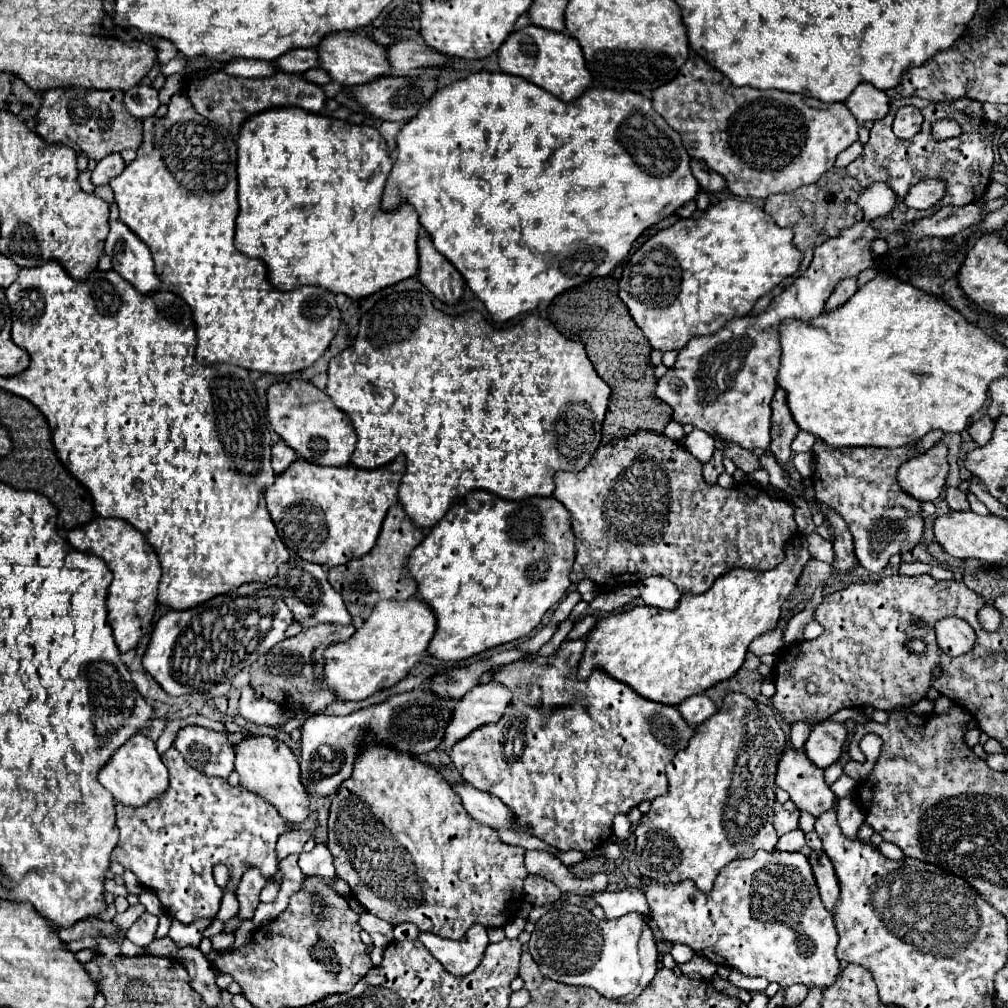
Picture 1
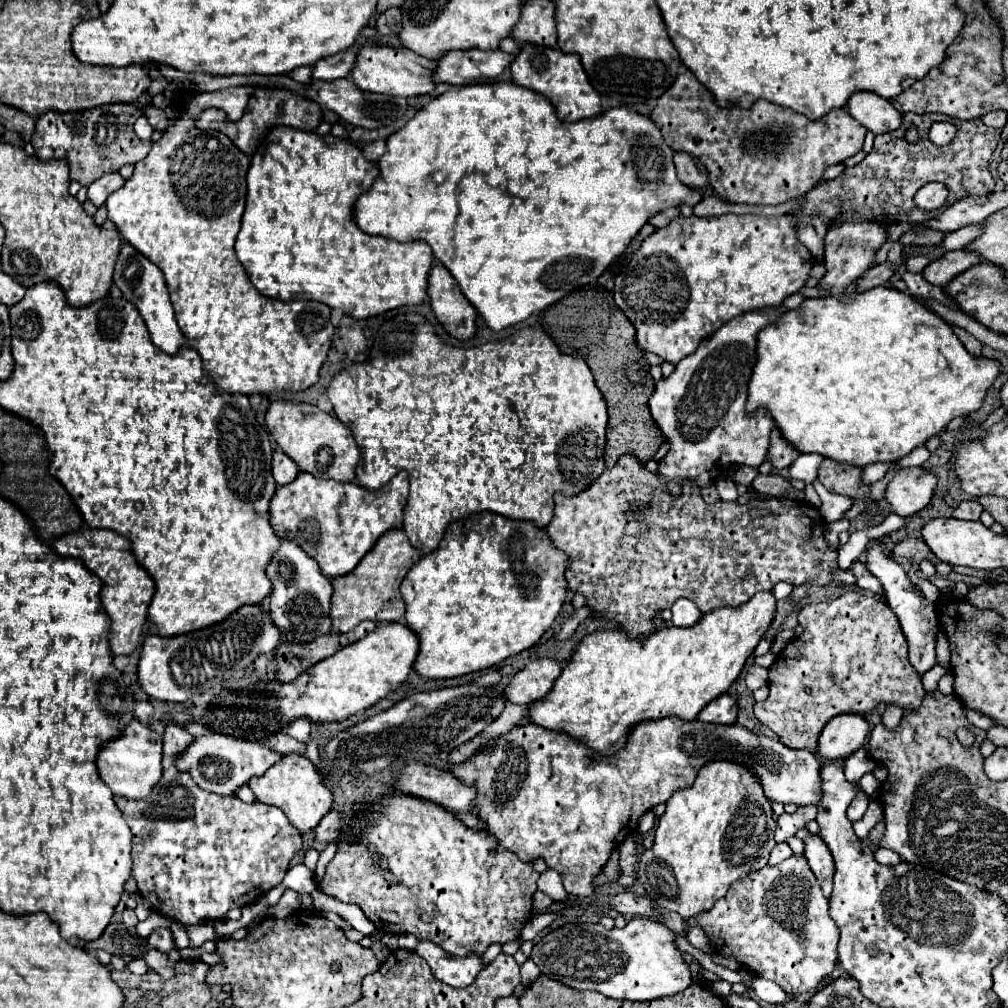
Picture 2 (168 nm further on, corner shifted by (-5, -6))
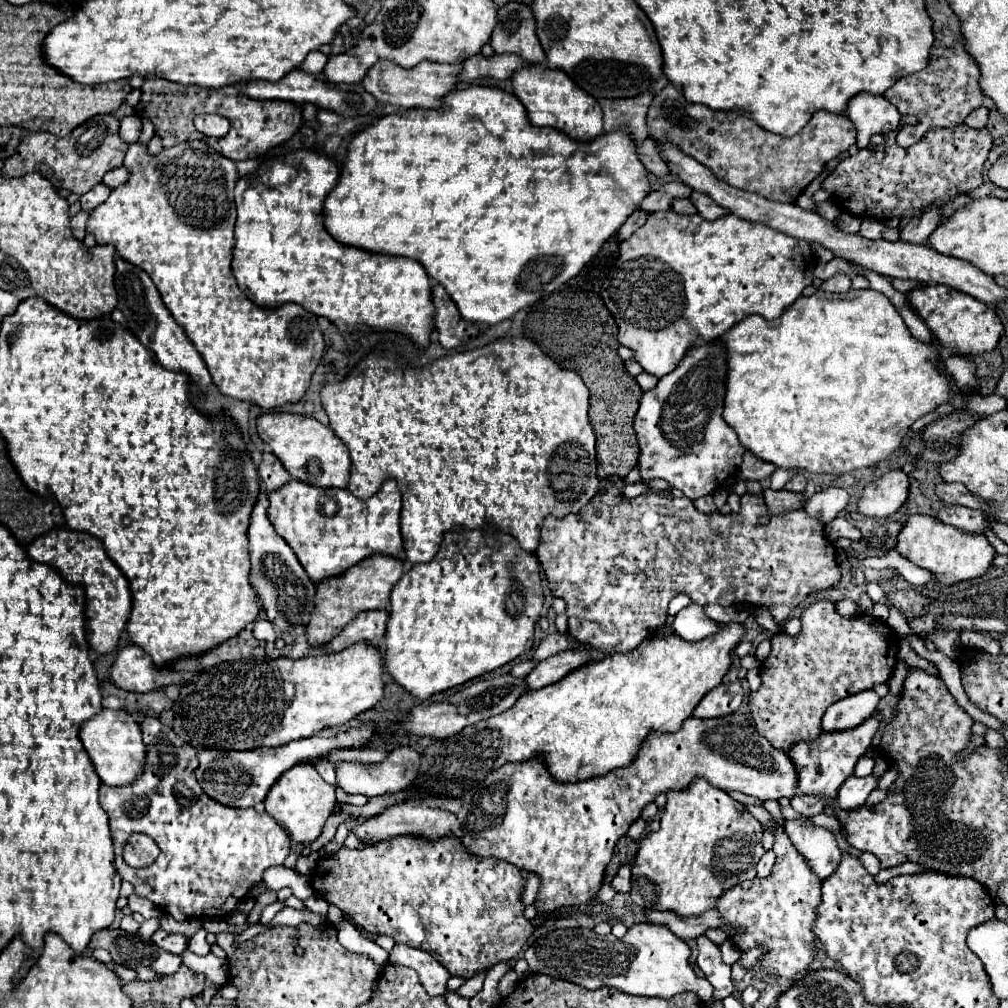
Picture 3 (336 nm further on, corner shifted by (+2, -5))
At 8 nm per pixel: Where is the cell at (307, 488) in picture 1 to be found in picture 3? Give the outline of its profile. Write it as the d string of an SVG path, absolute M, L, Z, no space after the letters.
M291 479L285 487L269 493L267 517L293 549L311 581L319 583L343 575L349 567L377 553L407 561L400 532L401 507L401 491L393 479L385 481L383 487L365 501L347 489L321 489Z

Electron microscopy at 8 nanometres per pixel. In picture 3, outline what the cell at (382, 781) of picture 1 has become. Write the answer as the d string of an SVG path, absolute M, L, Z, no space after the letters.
M395 837L377 845L367 845L363 849L349 849L349 847L341 847L333 857L321 859L319 867L313 875L313 889L331 905L337 905L347 917L351 917L351 921L355 925L359 925L361 929L365 929L367 933L373 935L389 935L395 939L395 943L403 943L403 945L413 945L417 949L423 949L427 953L431 953L433 957L437 957L437 961L451 973L451 977L463 977L463 979L471 979L475 973L479 971L489 971L493 965L501 963L501 961L513 961L519 951L525 947L525 943L529 941L529 937L533 935L533 925L523 917L523 903L519 901L519 893L523 891L523 877L521 871L505 861L499 861L495 857L475 857L469 855L465 851L465 847L455 839L455 837L443 837L439 841L423 841L419 837Z

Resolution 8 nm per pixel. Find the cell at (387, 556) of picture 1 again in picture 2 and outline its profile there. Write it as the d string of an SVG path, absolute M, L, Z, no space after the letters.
M402 528L388 530L378 538L378 544L360 560L360 564L346 576L334 578L334 594L332 594L332 630L334 632L350 632L360 622L372 620L376 624L382 622L402 622L404 620L404 600L400 596L400 584L406 572L420 560L420 550L414 548Z

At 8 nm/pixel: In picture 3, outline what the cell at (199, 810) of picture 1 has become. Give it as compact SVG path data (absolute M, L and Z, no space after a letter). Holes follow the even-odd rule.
M145 717L141 731L147 759L137 781L125 787L101 785L99 789L101 807L107 811L111 823L117 871L123 881L129 881L135 887L137 895L149 897L163 913L169 913L177 921L223 919L235 911L237 903L247 897L253 885L259 885L263 881L261 875L267 867L283 865L285 857L289 855L291 839L269 813L257 813L255 809L231 809L207 797L195 779L195 769L199 767L197 751L181 741L171 727L165 727L159 719ZM131 833L147 833L157 841L161 853L153 865L135 869L123 861L123 845Z

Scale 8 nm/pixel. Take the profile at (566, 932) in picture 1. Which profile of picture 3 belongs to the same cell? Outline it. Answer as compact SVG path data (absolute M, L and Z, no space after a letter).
M651 923L633 925L621 939L615 937L615 941L599 937L591 929L557 929L535 939L525 951L525 959L533 973L565 979L585 989L615 987L631 995L667 999L683 991L693 991L703 1003L713 1003L713 987L707 979L695 975L689 955L691 949L683 939L667 927Z

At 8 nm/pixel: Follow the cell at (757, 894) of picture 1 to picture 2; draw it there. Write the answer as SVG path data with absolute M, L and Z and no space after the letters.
M790 856L776 866L766 866L744 880L736 880L728 894L716 900L714 908L708 912L700 912L700 916L692 916L692 920L684 922L684 930L698 926L710 940L714 954L722 958L734 958L742 968L750 970L754 976L776 982L784 992L802 994L816 992L822 988L822 982L832 974L838 962L838 928L832 916L828 914L828 900L824 898L816 876L810 872L804 856Z

